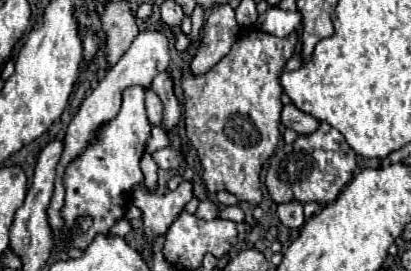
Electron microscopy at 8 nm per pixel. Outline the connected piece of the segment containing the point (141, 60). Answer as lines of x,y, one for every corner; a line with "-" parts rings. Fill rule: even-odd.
147,29
147,31
141,31
135,41
131,43
131,47
127,49
127,53
117,61
117,65
113,65
105,79
91,91
91,95
81,103
77,115
73,117
73,121
69,123
67,127
67,133
65,133
65,151
63,151
63,157
59,161
59,167
57,167
57,181
55,181
55,193
53,193
53,199
51,199
51,205
47,209
47,217
49,217
49,223
51,223
51,229
55,233
55,241
65,247
65,243
61,241
59,237
59,227
61,227
61,207
63,207
63,197
65,197
65,191
63,191
63,185
61,185
61,177
63,177
63,169
69,161
73,161
93,139
95,139
95,131
99,129
99,125
107,123
109,119
113,119
117,113
119,113
119,107
121,107
121,91
131,87
131,85
141,85
141,87
149,87
153,77
159,73
159,71
165,71
167,65
169,65
169,39
161,33
161,31
153,31
153,29

